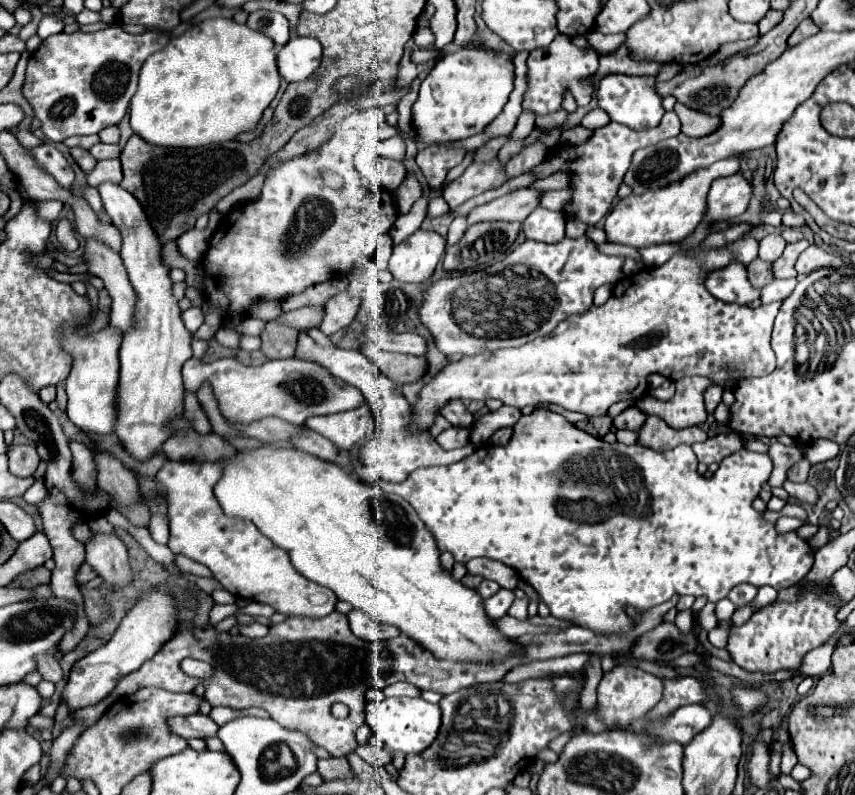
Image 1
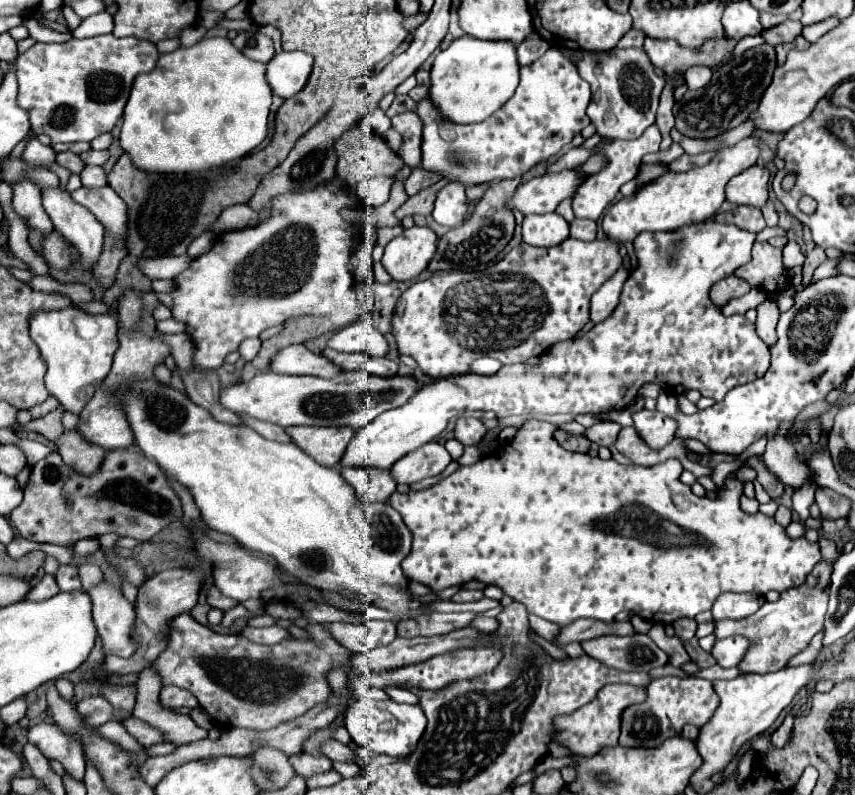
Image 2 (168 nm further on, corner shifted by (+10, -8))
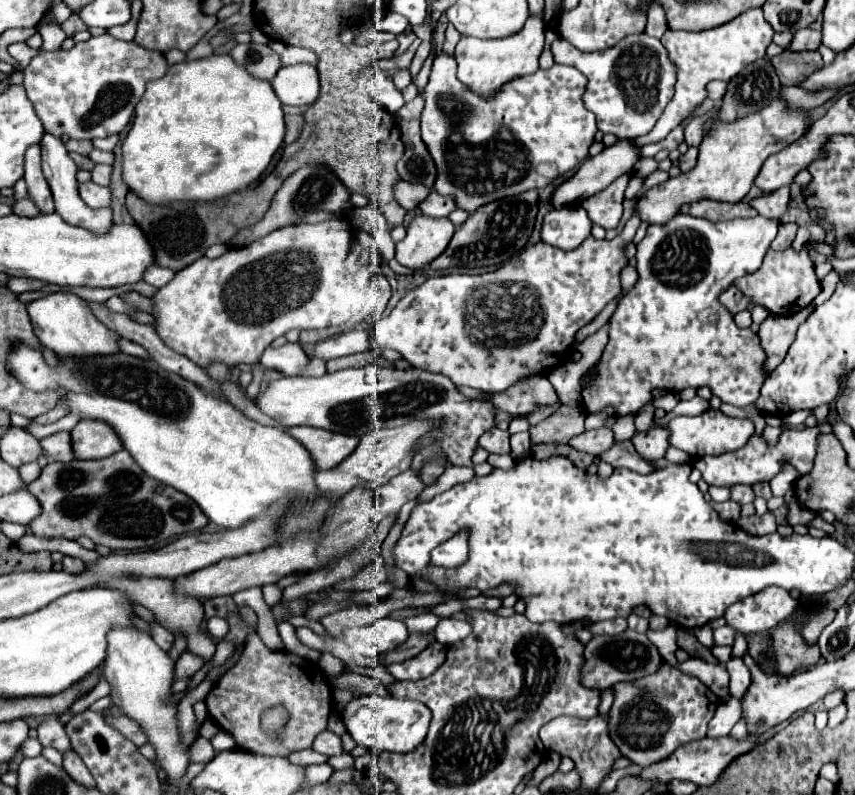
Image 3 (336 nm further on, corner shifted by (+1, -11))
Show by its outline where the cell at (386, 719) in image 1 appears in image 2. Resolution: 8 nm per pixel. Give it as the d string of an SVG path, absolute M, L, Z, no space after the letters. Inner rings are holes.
M368 691L366 696L358 697L353 704L345 710L345 728L349 736L359 744L369 748L375 754L387 754L387 756L409 756L413 748L417 746L423 730L425 730L425 714L419 706L413 704L397 704L391 698L383 702L375 702Z

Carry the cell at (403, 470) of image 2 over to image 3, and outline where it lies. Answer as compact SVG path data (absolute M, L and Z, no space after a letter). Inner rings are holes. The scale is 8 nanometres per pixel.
M408 469L378 489L378 497L382 499L384 515L390 515L390 513L398 515L400 507L408 499L418 497L422 493L422 489L426 489L426 483L422 481L422 475L418 471L420 469Z

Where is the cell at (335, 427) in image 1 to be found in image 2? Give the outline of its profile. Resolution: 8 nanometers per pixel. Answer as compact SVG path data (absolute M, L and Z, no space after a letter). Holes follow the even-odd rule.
M289 426L285 432L291 440L313 456L321 466L337 466L351 442L353 428L315 428L315 426Z

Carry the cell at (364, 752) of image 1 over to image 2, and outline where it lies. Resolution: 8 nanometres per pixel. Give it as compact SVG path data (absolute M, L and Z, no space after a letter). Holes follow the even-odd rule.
M327 740L325 744L321 744L321 752L337 762L355 762L357 754L353 750L349 750L349 746L337 742L337 740Z

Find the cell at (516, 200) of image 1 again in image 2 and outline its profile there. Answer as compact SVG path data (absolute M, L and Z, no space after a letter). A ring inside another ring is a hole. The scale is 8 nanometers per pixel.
M577 168L549 172L529 180L527 184L521 184L515 196L509 200L509 208L519 210L525 216L553 212L563 200L571 198L583 182L585 176Z

